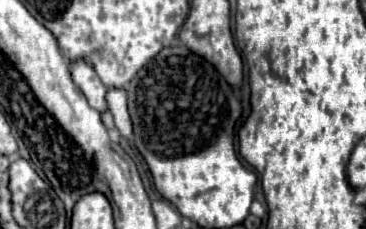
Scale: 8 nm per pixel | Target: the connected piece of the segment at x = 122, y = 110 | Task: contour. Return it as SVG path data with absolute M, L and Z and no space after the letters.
M109 89L107 91L107 105L109 105L109 111L115 119L115 125L119 129L119 133L129 139L133 135L133 127L131 127L131 119L129 119L129 113L127 113L127 95L125 95L125 89Z

